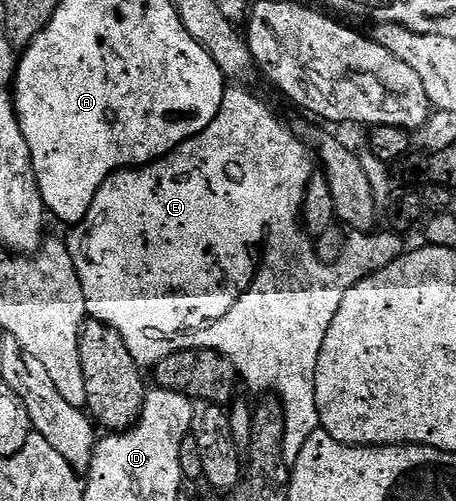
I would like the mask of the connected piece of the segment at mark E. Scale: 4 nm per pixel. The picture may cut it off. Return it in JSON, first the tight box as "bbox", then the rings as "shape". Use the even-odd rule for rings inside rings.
{"bbox":[64,85,406,465],"shape":[[[230,85],[227,86],[226,92],[224,93],[224,101],[220,105],[220,113],[216,113],[216,117],[212,121],[212,125],[208,125],[208,129],[204,129],[196,137],[192,137],[188,141],[184,141],[176,149],[172,149],[168,152],[163,159],[155,159],[153,163],[147,163],[145,167],[127,167],[124,171],[115,171],[113,175],[107,177],[104,181],[104,185],[100,185],[100,189],[96,193],[96,197],[92,201],[92,205],[88,209],[88,213],[79,221],[79,223],[73,224],[69,228],[70,236],[65,236],[64,242],[68,253],[72,257],[72,265],[76,269],[76,273],[80,277],[80,285],[84,289],[84,297],[86,298],[86,313],[91,320],[107,323],[112,329],[116,329],[116,333],[120,333],[120,337],[124,341],[124,345],[128,349],[128,353],[132,353],[132,357],[137,361],[138,366],[143,369],[153,368],[154,364],[164,361],[164,357],[168,357],[172,353],[177,351],[215,351],[220,353],[224,357],[228,357],[228,361],[232,361],[232,365],[237,369],[241,382],[246,383],[254,391],[262,391],[258,393],[273,393],[278,400],[282,403],[282,409],[284,411],[284,441],[282,442],[282,452],[284,453],[284,461],[288,465],[292,465],[296,461],[296,457],[300,457],[300,449],[304,449],[304,441],[308,441],[308,437],[312,437],[312,433],[316,433],[320,430],[320,424],[318,421],[318,410],[316,409],[316,361],[320,357],[320,349],[324,345],[324,337],[328,333],[328,329],[332,325],[332,317],[336,317],[336,309],[340,309],[340,301],[344,301],[344,293],[348,293],[348,289],[353,283],[358,283],[362,279],[366,279],[372,273],[376,273],[380,269],[387,268],[388,265],[394,260],[398,260],[400,256],[404,255],[406,252],[406,245],[404,245],[403,239],[405,239],[399,232],[393,232],[389,229],[382,229],[382,232],[373,231],[373,232],[351,232],[348,237],[348,242],[343,248],[341,257],[337,259],[334,263],[321,263],[318,260],[318,255],[314,251],[314,243],[312,242],[311,236],[307,235],[303,226],[302,226],[302,202],[304,201],[304,193],[306,192],[306,186],[310,180],[311,175],[315,174],[316,167],[312,162],[312,155],[306,152],[306,147],[281,123],[280,120],[274,116],[274,111],[265,103],[262,99],[257,99],[250,91],[245,91],[244,88],[238,87],[242,85]],[[258,243],[262,247],[262,255],[266,255],[266,261],[264,261],[264,267],[262,267],[262,273],[258,277],[258,281],[254,283],[254,287],[250,289],[248,295],[242,295],[242,299],[236,303],[236,299],[232,303],[226,305],[226,299],[224,299],[224,281],[232,279],[232,285],[236,285],[236,267],[240,265],[246,265],[252,255],[252,261],[258,259]]]}

